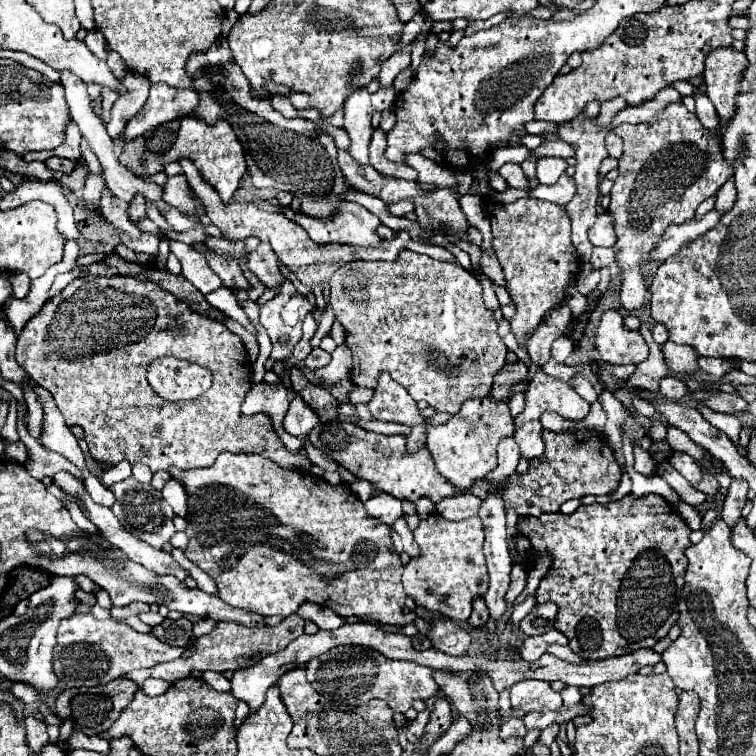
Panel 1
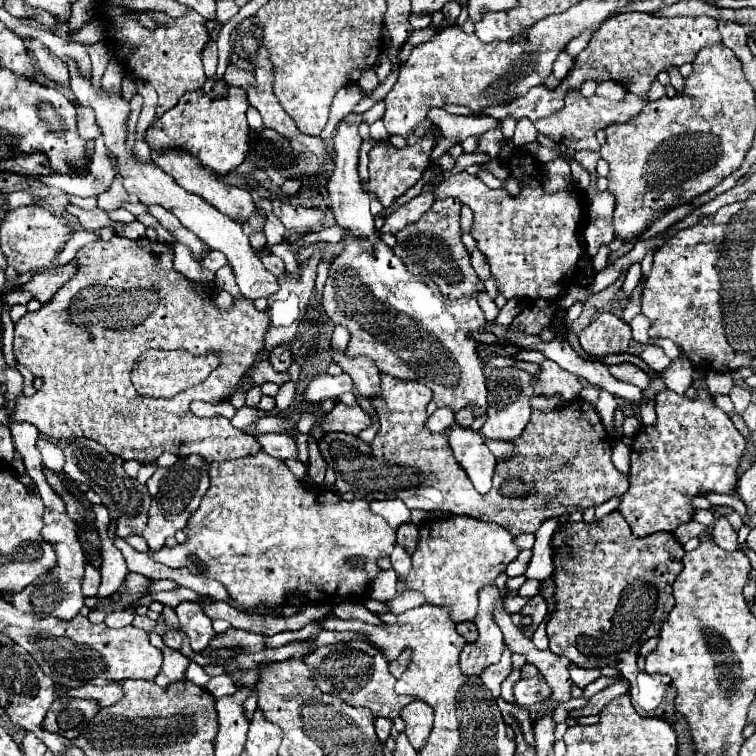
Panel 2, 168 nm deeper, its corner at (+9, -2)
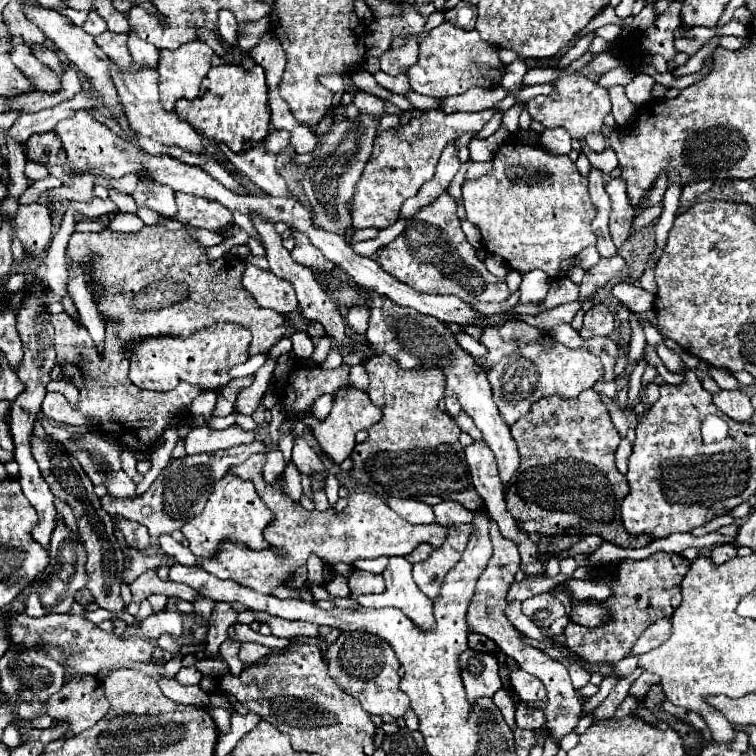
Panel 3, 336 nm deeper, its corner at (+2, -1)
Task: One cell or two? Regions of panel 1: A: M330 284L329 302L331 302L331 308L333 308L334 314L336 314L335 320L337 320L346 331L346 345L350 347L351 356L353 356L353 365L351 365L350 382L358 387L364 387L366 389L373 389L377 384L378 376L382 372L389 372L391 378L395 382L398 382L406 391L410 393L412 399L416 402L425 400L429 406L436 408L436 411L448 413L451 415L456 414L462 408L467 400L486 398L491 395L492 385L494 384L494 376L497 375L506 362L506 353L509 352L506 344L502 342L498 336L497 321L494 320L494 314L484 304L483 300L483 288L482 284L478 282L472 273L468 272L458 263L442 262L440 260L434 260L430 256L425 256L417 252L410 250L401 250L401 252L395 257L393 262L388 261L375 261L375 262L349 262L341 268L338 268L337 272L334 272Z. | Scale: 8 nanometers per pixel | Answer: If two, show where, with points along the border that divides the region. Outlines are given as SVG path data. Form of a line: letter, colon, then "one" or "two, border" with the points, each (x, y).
A: one

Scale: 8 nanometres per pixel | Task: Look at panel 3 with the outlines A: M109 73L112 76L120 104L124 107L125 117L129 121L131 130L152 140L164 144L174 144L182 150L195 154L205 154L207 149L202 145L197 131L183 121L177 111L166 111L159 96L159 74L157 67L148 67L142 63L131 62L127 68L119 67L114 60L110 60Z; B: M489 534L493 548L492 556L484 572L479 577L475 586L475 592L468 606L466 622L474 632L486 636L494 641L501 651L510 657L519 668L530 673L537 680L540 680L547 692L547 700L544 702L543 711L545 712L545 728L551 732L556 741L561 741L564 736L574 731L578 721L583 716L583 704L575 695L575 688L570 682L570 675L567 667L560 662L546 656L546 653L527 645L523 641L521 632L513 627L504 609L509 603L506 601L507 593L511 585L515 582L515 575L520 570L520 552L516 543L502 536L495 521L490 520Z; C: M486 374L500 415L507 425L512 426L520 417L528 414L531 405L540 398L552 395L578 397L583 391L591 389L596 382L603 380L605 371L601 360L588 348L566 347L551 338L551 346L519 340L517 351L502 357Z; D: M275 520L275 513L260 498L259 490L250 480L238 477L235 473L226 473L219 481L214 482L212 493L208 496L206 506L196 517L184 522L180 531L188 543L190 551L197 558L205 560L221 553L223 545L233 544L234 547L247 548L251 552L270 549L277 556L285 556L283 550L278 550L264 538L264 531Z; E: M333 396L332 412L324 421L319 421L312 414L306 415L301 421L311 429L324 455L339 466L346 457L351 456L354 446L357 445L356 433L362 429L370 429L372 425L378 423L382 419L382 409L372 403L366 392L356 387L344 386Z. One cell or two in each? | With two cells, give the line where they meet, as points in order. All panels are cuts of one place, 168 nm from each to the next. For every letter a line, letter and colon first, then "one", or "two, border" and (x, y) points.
A: one
B: one
C: one
D: one
E: one

